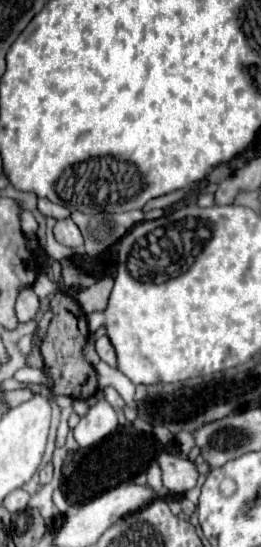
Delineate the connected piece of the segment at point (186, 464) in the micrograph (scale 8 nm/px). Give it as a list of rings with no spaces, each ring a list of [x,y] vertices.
[[[160,452],[156,456],[156,464],[162,472],[162,484],[170,494],[184,494],[194,488],[198,470],[190,460],[170,452]]]

